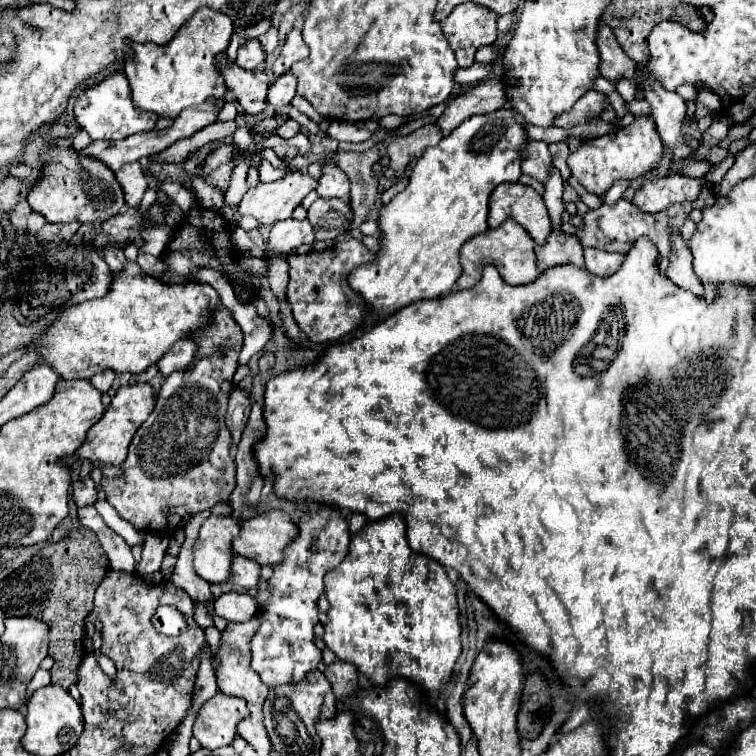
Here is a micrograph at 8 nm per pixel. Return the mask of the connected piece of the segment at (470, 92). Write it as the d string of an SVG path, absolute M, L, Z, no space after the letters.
M486 80L480 86L470 86L460 92L458 98L454 98L444 114L436 120L436 126L442 130L442 134L450 134L454 128L458 128L466 118L470 116L482 116L496 112L504 104L508 104L506 92L504 92L502 80Z

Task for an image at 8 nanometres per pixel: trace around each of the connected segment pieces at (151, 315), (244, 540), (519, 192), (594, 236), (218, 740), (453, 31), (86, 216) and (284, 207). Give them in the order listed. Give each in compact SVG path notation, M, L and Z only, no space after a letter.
M126 260L124 270L112 272L112 286L104 298L60 312L60 318L30 348L40 356L40 364L52 366L62 380L90 380L106 368L140 374L150 364L156 364L176 340L188 338L194 330L206 326L212 318L210 308L216 302L218 294L208 284L162 284L144 274L136 262Z
M270 510L240 524L240 534L232 542L232 550L260 566L274 566L282 562L282 552L296 534L298 528L286 512Z
M504 182L496 186L488 204L488 226L496 228L504 220L516 220L536 244L544 244L550 234L550 216L542 196L520 182Z
M620 198L618 202L614 204L600 204L598 208L594 210L588 210L584 216L582 216L582 226L576 228L576 236L580 240L580 244L584 248L592 246L592 248L600 248L600 250L606 250L606 252L622 252L626 254L630 250L630 246L634 244L636 238L640 236L646 236L650 238L654 244L658 244L658 250L660 250L660 264L664 264L668 252L670 252L670 238L668 238L668 230L674 230L678 232L680 226L682 226L682 218L688 214L688 210L684 210L682 206L674 212L668 210L662 210L660 214L644 214L640 208L636 208L632 202Z
M218 692L200 708L194 722L194 738L204 748L230 746L236 736L236 724L244 716L248 716L248 710L242 698Z
M474 2L456 6L442 22L442 32L450 42L460 68L474 64L474 54L480 46L494 44L498 38L496 14Z
M56 138L50 142L50 152L44 152L40 156L42 160L42 180L38 180L34 184L34 188L28 192L28 204L32 210L40 212L48 222L70 222L70 220L80 220L80 222L92 222L92 224L100 224L106 222L108 218L116 216L118 210L124 206L124 192L118 184L118 180L114 178L114 172L100 160L92 158L92 156L84 156L78 154L72 148L72 142L66 138Z
M290 170L276 182L258 184L248 190L240 200L240 214L254 216L260 224L272 226L280 220L292 216L292 210L302 202L302 198L316 190L318 182L302 174L300 170Z

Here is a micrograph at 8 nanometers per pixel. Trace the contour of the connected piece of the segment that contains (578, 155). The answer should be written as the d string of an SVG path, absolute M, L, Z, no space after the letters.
M634 116L634 122L630 126L620 128L618 132L610 132L598 138L582 140L580 148L574 150L568 156L568 166L572 170L572 176L592 194L604 196L606 190L620 178L634 180L654 168L664 152L664 144L660 142L660 136L656 134L656 124L652 122L652 116Z

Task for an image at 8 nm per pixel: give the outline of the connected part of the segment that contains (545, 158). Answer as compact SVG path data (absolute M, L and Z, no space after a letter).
M530 140L528 146L524 146L522 156L524 156L522 172L538 178L540 182L544 182L548 178L548 170L550 170L548 142L544 142L544 140Z

